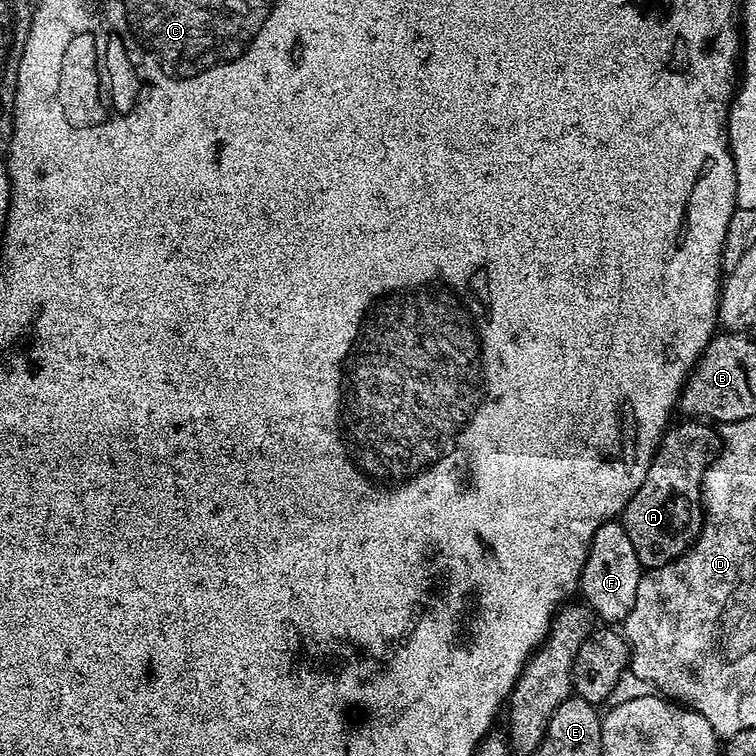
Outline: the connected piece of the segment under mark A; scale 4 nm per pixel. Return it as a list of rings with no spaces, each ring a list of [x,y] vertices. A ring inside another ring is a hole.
[[[696,418],[683,422],[685,424],[673,423],[665,431],[642,486],[638,486],[634,498],[630,498],[622,513],[626,535],[644,570],[657,568],[683,556],[696,543],[704,526],[701,499],[704,471],[719,449],[720,437],[711,423]]]

